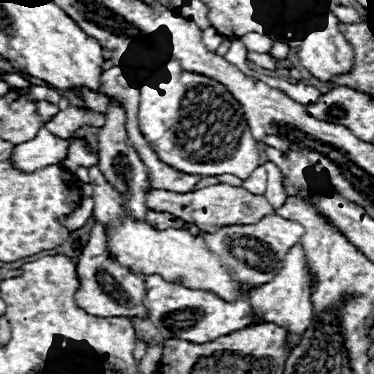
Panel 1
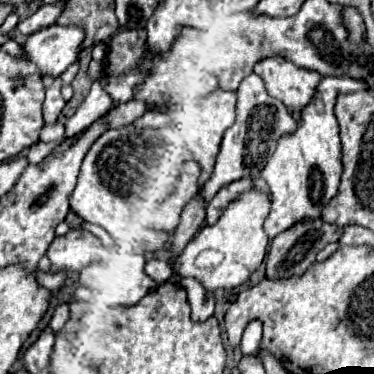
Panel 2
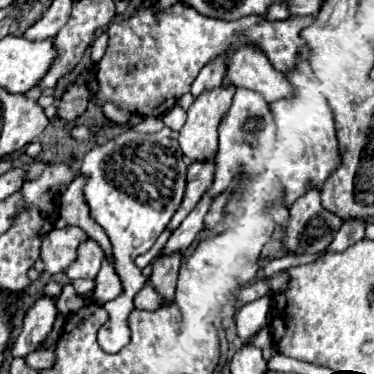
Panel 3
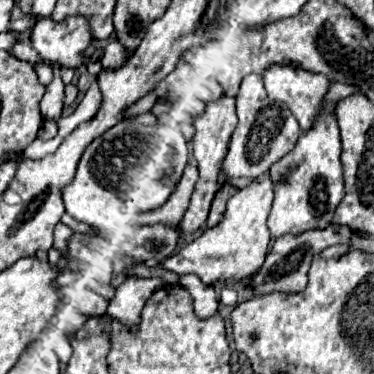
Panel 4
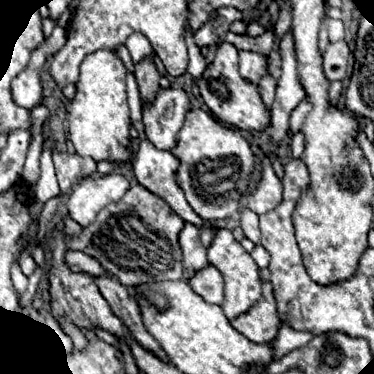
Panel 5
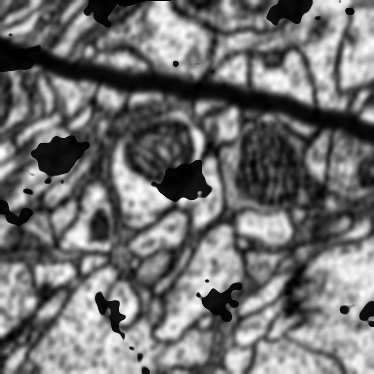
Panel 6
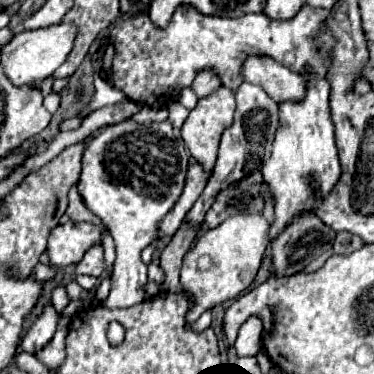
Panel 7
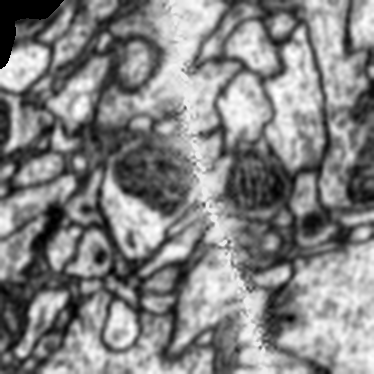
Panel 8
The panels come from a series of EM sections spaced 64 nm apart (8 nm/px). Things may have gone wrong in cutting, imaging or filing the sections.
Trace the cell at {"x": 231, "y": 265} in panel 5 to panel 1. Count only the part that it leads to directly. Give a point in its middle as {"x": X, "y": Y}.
{"x": 222, "y": 205}

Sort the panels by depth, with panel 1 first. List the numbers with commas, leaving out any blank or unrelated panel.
1, 4, 2, 7, 3, 8, 6, 5

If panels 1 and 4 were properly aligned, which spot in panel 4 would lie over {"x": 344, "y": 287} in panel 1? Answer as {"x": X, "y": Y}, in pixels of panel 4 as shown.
{"x": 317, "y": 44}

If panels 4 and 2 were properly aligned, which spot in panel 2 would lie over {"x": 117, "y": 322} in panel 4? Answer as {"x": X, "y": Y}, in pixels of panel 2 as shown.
{"x": 112, "y": 320}

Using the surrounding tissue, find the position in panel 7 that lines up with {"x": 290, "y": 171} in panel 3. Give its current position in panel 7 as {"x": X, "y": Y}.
{"x": 289, "y": 180}

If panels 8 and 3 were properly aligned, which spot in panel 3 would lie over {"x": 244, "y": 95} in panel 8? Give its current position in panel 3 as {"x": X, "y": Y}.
{"x": 242, "y": 112}

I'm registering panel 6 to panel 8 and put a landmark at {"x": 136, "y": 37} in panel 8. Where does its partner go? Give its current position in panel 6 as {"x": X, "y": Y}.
{"x": 125, "y": 59}

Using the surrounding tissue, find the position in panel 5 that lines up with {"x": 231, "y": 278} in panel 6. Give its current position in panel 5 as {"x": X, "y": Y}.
{"x": 84, "y": 142}

